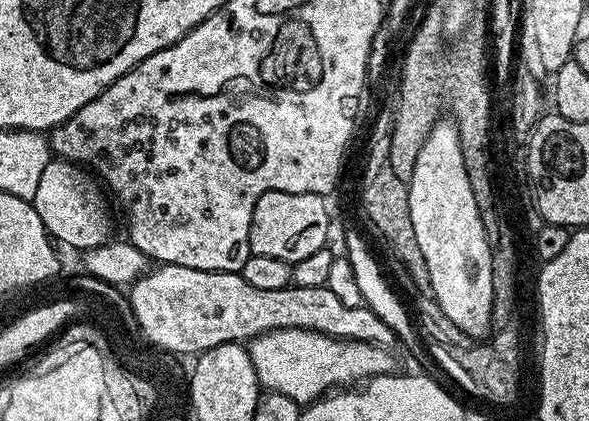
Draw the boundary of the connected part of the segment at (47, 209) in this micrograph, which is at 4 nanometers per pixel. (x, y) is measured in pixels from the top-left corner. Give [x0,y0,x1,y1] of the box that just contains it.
[32,159,111,251]

